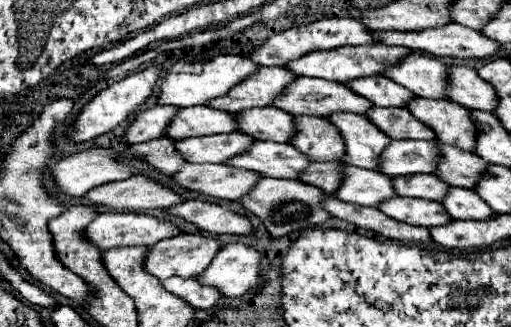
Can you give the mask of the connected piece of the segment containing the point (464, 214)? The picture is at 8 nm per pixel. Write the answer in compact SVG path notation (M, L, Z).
M449 188L449 196L445 196L445 210L455 220L487 220L493 216L493 210L475 190L467 188Z

